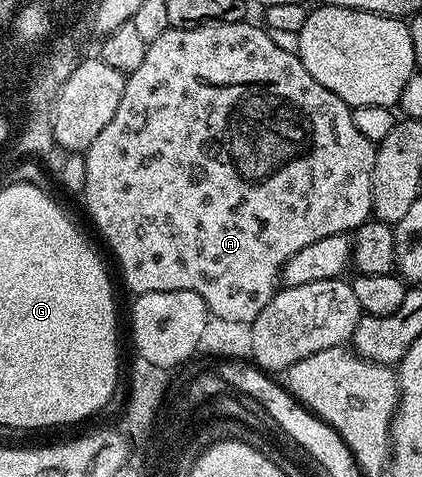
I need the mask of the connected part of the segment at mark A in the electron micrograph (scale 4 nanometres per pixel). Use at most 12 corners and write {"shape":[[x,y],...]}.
{"shape":[[169,27],[83,153],[134,294],[252,325],[373,216],[353,108]]}

